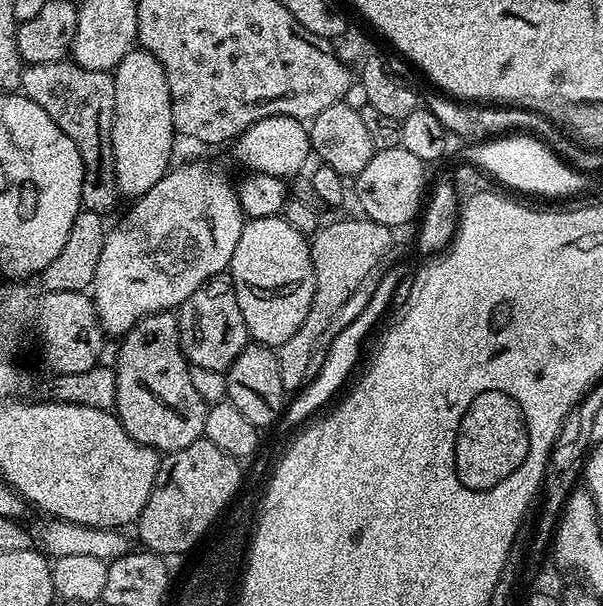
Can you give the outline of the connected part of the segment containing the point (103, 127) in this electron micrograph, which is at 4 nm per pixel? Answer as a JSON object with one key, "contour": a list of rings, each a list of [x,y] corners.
{"contour":[[[68,59],[42,64],[25,64],[21,69],[20,91],[35,106],[51,114],[51,122],[75,142],[79,158],[83,158],[83,190],[81,206],[87,212],[109,214],[119,201],[113,173],[113,111],[115,110],[115,82],[109,72],[87,70]]]}

